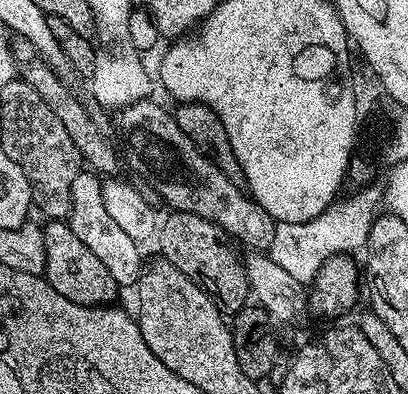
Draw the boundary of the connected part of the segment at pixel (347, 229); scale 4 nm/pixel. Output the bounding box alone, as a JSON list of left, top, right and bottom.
[267,196,369,284]

